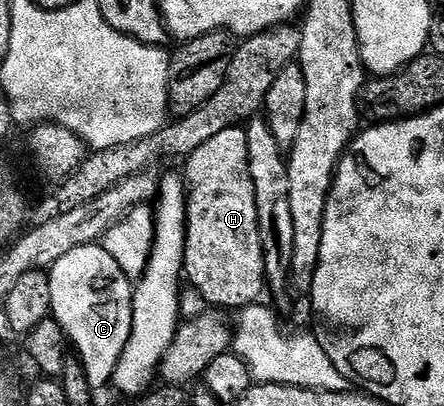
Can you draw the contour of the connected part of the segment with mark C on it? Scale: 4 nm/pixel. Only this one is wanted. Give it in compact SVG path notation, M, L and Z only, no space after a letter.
M99 243L73 248L49 269L51 316L63 328L92 390L112 384L121 351L125 351L133 329L134 294L133 282Z

